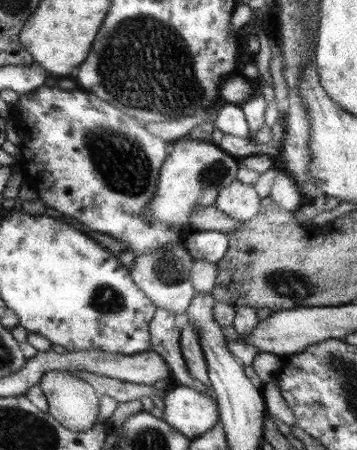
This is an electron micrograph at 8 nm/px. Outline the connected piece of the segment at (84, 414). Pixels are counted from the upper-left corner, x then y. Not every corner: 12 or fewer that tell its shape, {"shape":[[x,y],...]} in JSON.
{"shape":[[51,370],[38,386],[65,428],[95,427],[99,394],[70,372]]}

